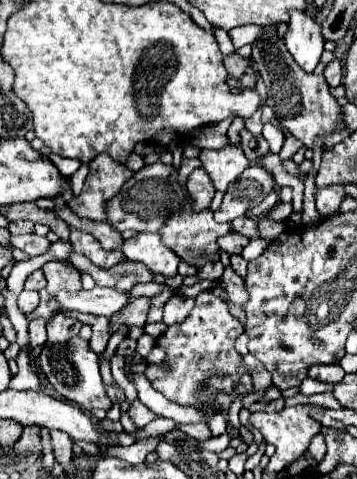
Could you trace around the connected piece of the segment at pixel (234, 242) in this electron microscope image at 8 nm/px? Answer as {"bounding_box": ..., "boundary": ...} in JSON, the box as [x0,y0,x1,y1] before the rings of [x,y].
{"bounding_box":[218,231,248,255],"boundary":[[[230,231],[228,235],[222,235],[218,239],[220,249],[226,251],[226,253],[230,253],[230,255],[232,253],[242,253],[242,249],[246,247],[246,243],[248,243],[248,237],[244,237],[244,235],[236,233],[236,231]]]}

